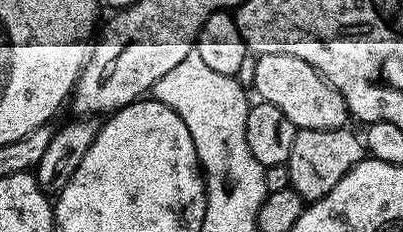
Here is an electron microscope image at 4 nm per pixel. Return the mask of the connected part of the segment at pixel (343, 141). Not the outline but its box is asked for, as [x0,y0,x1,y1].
[287,127,365,201]

